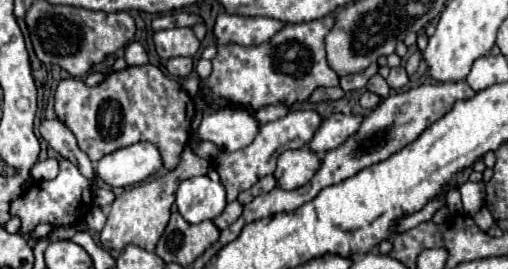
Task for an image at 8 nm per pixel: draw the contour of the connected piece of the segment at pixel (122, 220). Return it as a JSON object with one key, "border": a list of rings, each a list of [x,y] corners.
{"border":[[[190,146],[184,148],[182,156],[180,156],[180,162],[178,166],[168,172],[166,176],[162,178],[154,178],[154,180],[148,180],[146,184],[140,184],[132,190],[126,190],[122,192],[112,204],[110,204],[110,212],[108,212],[108,222],[104,226],[104,230],[100,232],[100,242],[106,250],[124,250],[128,244],[136,244],[144,250],[154,250],[168,220],[170,220],[170,208],[174,204],[174,192],[178,188],[178,184],[182,180],[188,180],[196,174],[206,174],[210,170],[210,162],[208,160],[202,160],[198,158]]]}

